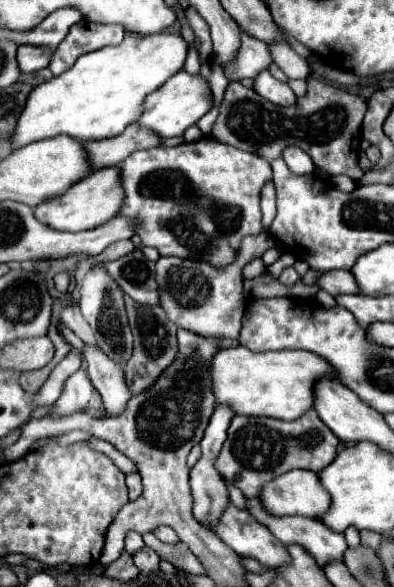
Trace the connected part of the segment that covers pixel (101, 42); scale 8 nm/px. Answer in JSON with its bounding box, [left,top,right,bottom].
[50,19,124,75]

